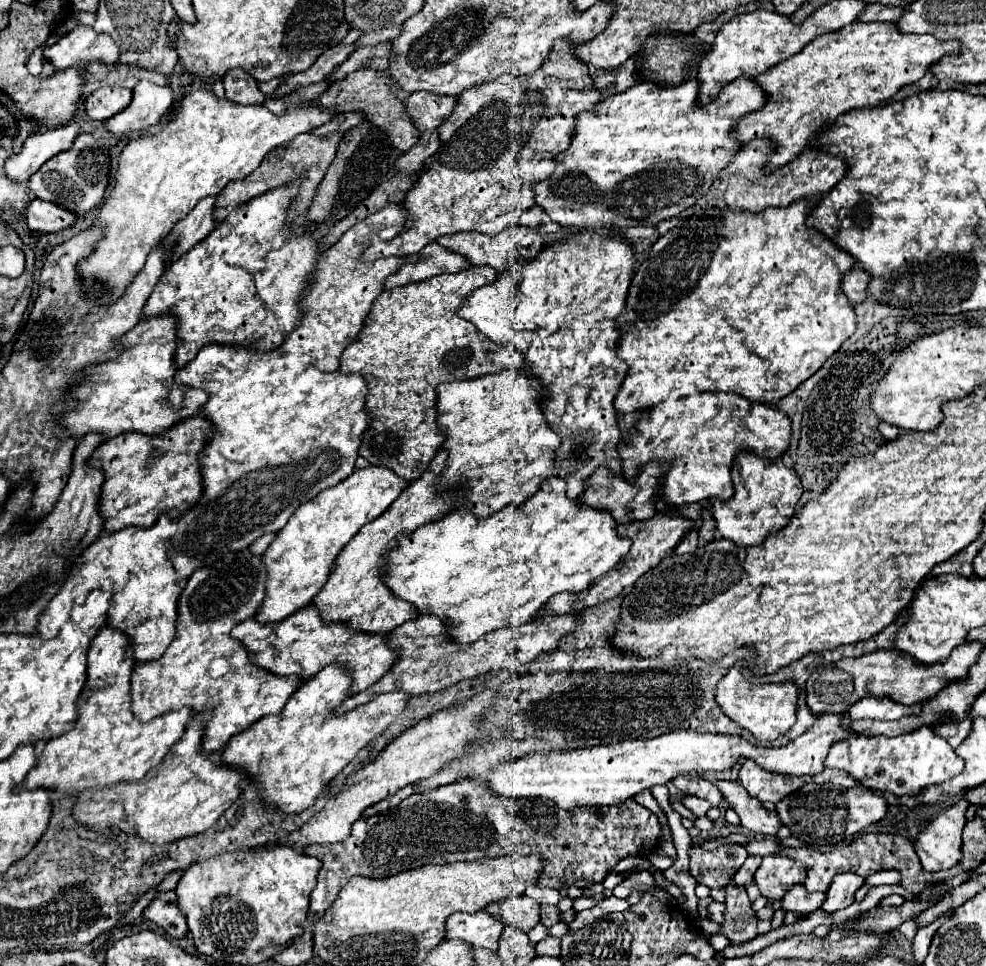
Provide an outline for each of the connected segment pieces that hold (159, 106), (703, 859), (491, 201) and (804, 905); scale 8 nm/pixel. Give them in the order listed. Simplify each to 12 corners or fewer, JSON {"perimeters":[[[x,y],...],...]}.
{"perimeters":[[[138,82],[128,108],[104,122],[114,136],[160,124],[170,86]],[[740,844],[690,850],[698,884],[724,888],[746,858]],[[574,46],[462,92],[402,202],[404,232],[498,234],[600,94]],[[802,884],[786,892],[782,908],[796,914],[818,910],[826,892],[810,894]]]}

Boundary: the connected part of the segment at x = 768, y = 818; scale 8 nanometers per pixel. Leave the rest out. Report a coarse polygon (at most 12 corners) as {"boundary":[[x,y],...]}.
{"boundary":[[718,782],[718,790],[744,828],[776,836],[778,814],[766,812],[740,782]]}

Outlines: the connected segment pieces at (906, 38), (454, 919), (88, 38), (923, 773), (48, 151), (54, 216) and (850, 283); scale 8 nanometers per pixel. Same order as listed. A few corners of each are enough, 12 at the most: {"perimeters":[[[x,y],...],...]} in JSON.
{"perimeters":[[[852,22],[754,80],[734,138],[794,160],[840,114],[890,100],[960,42]],[[456,912],[444,940],[498,950],[504,926],[488,912]],[[76,26],[44,48],[42,62],[66,70],[80,62],[114,64],[108,34]],[[928,726],[836,742],[824,762],[918,796],[964,770]],[[76,122],[40,126],[20,154],[6,160],[6,176],[28,182],[80,134]],[[34,198],[24,210],[34,232],[58,232],[76,216]],[[844,276],[841,290],[852,303],[867,297],[868,276]]]}

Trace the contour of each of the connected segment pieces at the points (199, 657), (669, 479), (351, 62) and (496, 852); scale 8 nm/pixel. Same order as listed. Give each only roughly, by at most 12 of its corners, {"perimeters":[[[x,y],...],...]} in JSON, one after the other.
{"perimeters":[[[250,548],[188,578],[178,634],[138,664],[132,712],[212,710],[202,752],[300,686],[230,638],[264,600]],[[738,394],[666,400],[622,438],[622,474],[670,462],[658,500],[734,494],[738,452],[778,458],[790,420]],[[390,42],[354,50],[334,68],[330,82],[358,68],[386,70]],[[478,780],[360,818],[322,862],[312,916],[352,876],[534,852],[538,886],[588,888],[658,846],[634,798],[562,810]]]}

